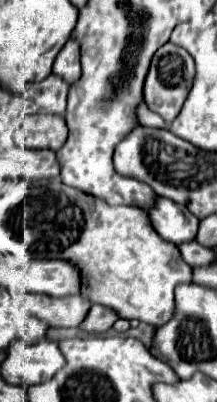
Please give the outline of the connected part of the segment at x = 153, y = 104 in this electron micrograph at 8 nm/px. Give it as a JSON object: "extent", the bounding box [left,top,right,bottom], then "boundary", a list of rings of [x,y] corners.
{"extent":[144,43,194,123],"boundary":[[[174,43],[162,45],[156,51],[154,59],[152,59],[152,65],[150,65],[150,71],[148,71],[148,77],[146,77],[146,83],[144,83],[144,101],[146,101],[146,105],[152,111],[156,111],[166,123],[172,123],[178,117],[178,113],[184,105],[184,99],[190,93],[192,79],[194,79],[194,61],[192,61],[192,57],[182,47],[176,47]]]}

